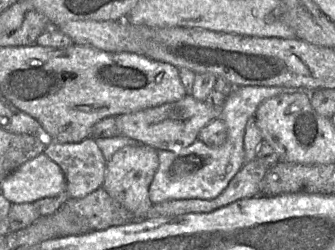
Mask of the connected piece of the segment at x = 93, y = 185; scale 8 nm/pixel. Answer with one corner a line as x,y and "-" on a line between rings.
95,138
78,143
46,140
44,154
62,169
69,198
80,199
102,187
107,161

